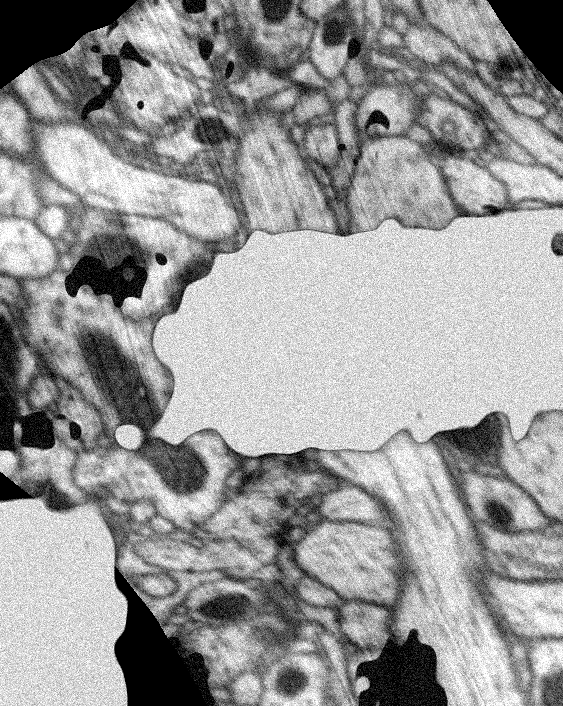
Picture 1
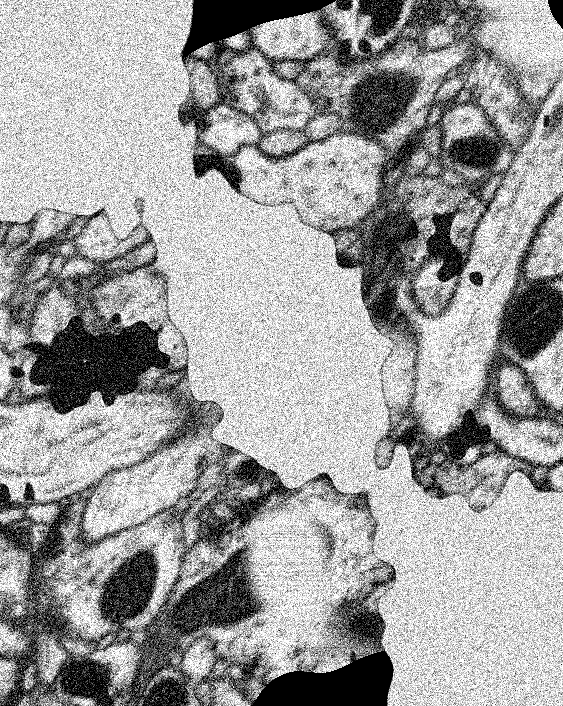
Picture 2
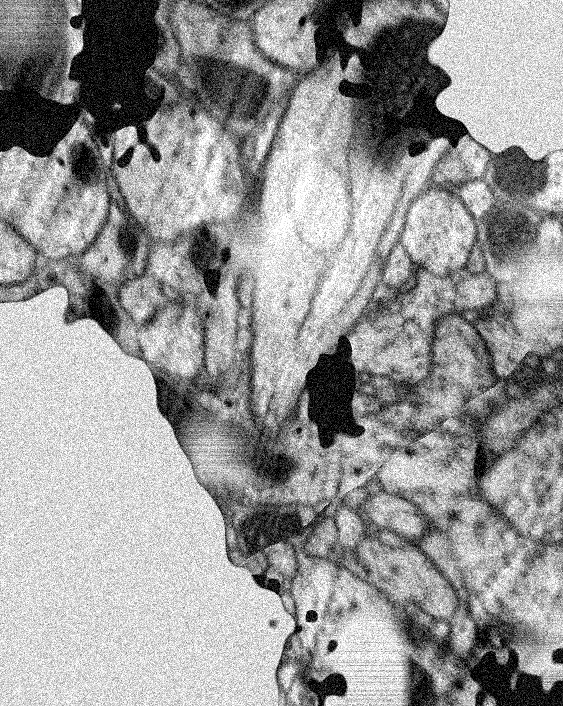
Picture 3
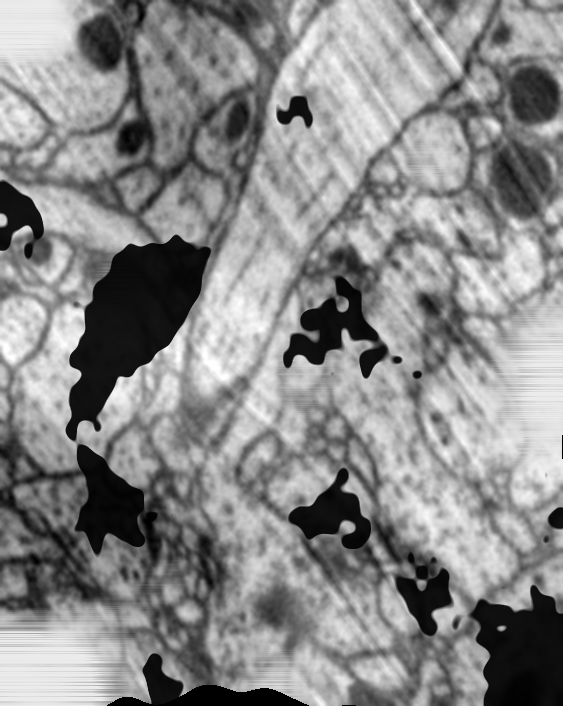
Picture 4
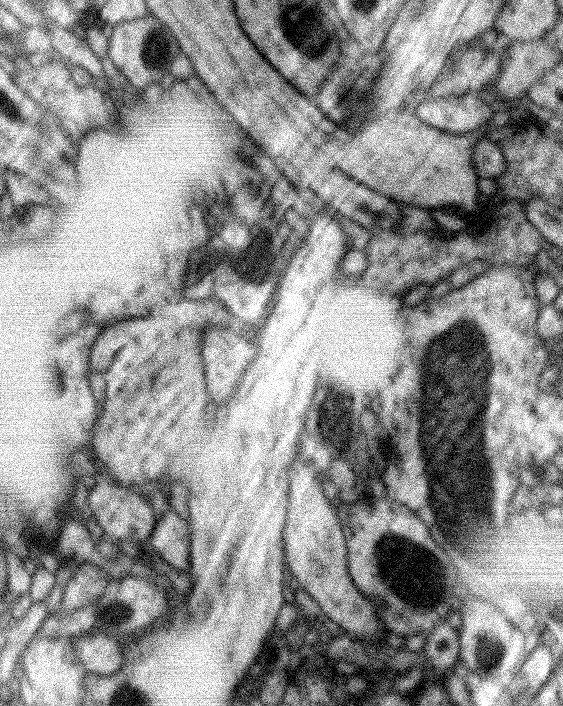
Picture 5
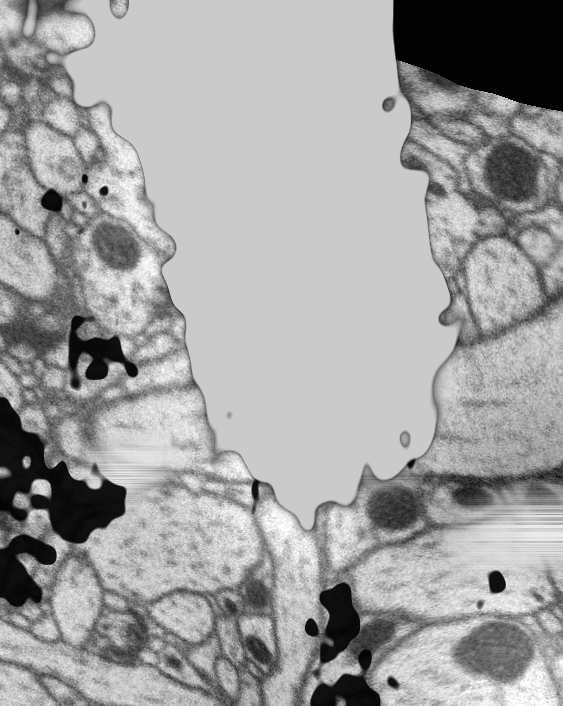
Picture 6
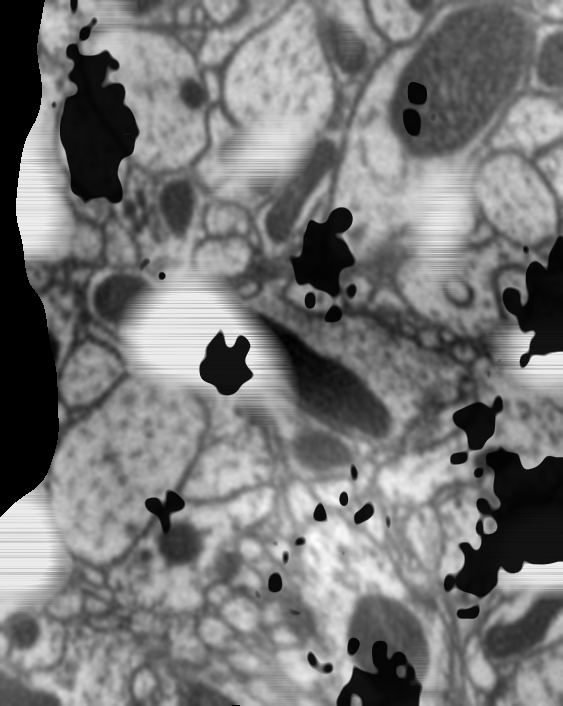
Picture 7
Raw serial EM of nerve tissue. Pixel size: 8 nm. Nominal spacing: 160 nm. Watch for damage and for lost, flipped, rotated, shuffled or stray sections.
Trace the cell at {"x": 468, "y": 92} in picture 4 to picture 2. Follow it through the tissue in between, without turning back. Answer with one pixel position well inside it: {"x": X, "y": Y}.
{"x": 517, "y": 397}

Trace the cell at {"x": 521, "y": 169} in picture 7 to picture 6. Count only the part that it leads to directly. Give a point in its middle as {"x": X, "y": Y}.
{"x": 498, "y": 282}

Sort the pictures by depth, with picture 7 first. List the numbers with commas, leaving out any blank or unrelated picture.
7, 3, 4, 6, 1, 5, 2

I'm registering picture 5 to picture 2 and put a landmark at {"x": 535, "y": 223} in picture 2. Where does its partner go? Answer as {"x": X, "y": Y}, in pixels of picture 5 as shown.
{"x": 238, "y": 48}

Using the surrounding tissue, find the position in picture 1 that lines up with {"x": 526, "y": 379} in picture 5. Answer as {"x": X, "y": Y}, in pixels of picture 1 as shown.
{"x": 123, "y": 488}

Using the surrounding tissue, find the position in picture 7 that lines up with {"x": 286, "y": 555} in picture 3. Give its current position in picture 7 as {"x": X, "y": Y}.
{"x": 289, "y": 489}

